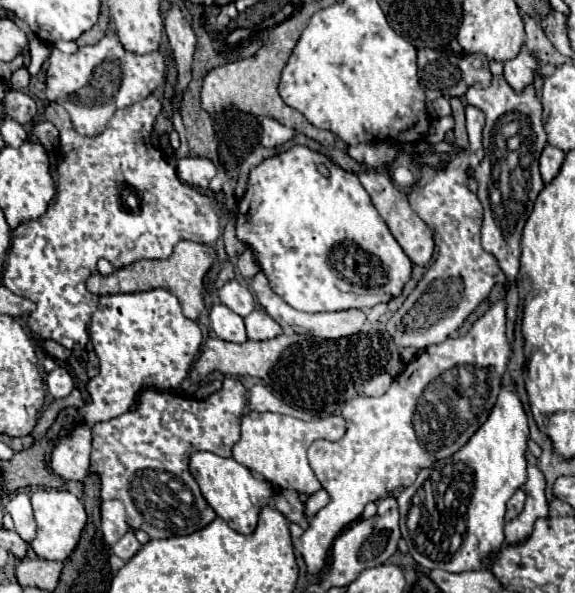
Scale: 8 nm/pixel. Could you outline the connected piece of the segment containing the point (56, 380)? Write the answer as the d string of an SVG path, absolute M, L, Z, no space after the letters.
M56 367L52 373L48 373L46 385L48 385L48 393L50 393L54 399L66 397L66 395L74 389L74 381L72 381L70 373L68 373L64 367Z

